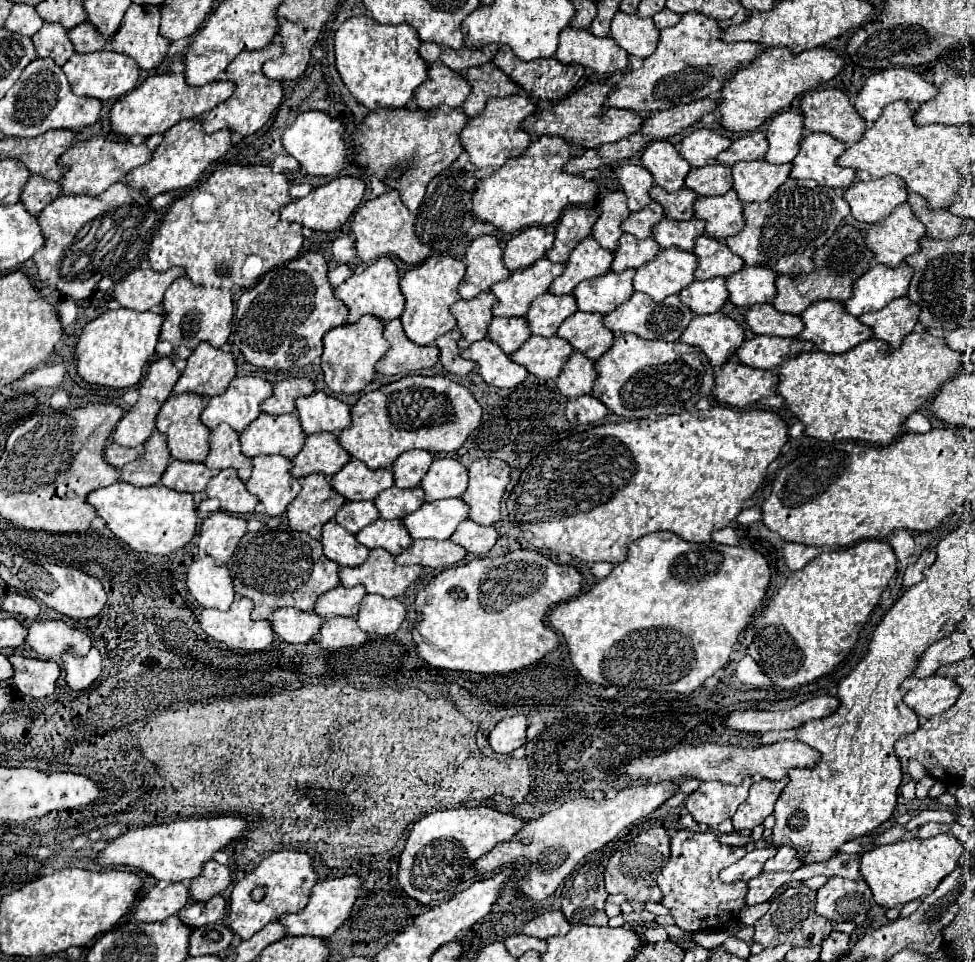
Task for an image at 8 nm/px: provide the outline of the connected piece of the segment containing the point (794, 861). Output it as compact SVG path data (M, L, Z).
M780 846L778 854L764 864L764 872L776 872L776 870L792 872L792 870L796 870L800 866L800 862L802 862L802 858L796 854L794 848Z

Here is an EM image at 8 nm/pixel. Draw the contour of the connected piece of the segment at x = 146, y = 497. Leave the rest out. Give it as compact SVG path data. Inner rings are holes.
M116 482L106 488L92 490L86 496L96 510L96 514L106 522L108 530L126 542L130 548L148 554L170 554L178 548L184 548L196 534L196 506L192 494L176 492L162 484L136 488L126 482Z

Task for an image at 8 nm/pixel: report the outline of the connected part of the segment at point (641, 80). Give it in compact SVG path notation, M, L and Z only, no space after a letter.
M694 12L684 14L676 26L660 30L654 54L644 58L644 64L638 70L630 70L614 86L600 114L606 114L608 108L622 108L634 110L636 114L648 114L654 110L690 104L694 100L718 94L724 82L740 66L750 64L758 54L764 52L764 46L754 42L728 44L720 38L720 34L722 28L718 26L718 22Z

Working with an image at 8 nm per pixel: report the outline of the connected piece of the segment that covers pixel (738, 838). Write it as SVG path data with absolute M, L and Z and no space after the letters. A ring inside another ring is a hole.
M738 832L723 834L719 837L719 842L726 845L744 847L749 843L749 837L744 837Z

